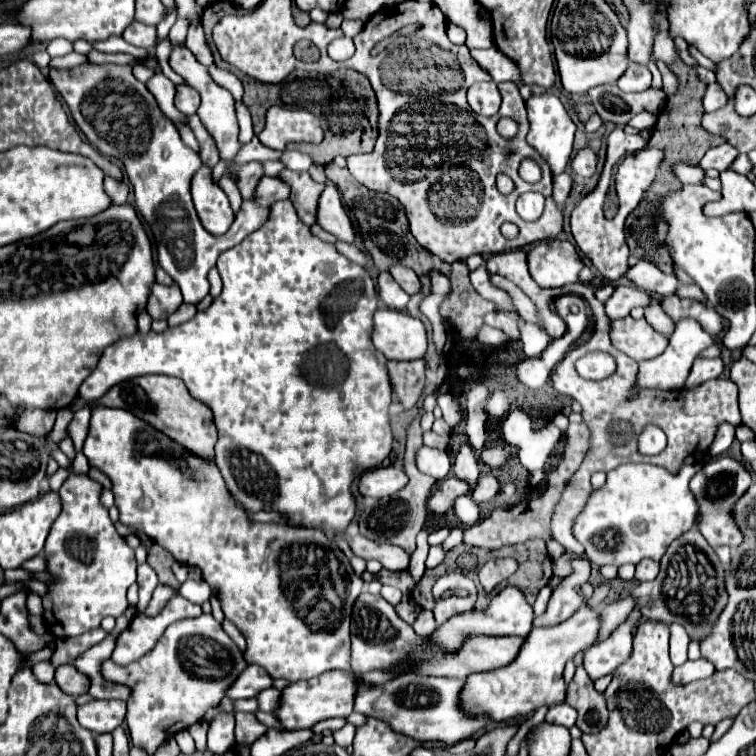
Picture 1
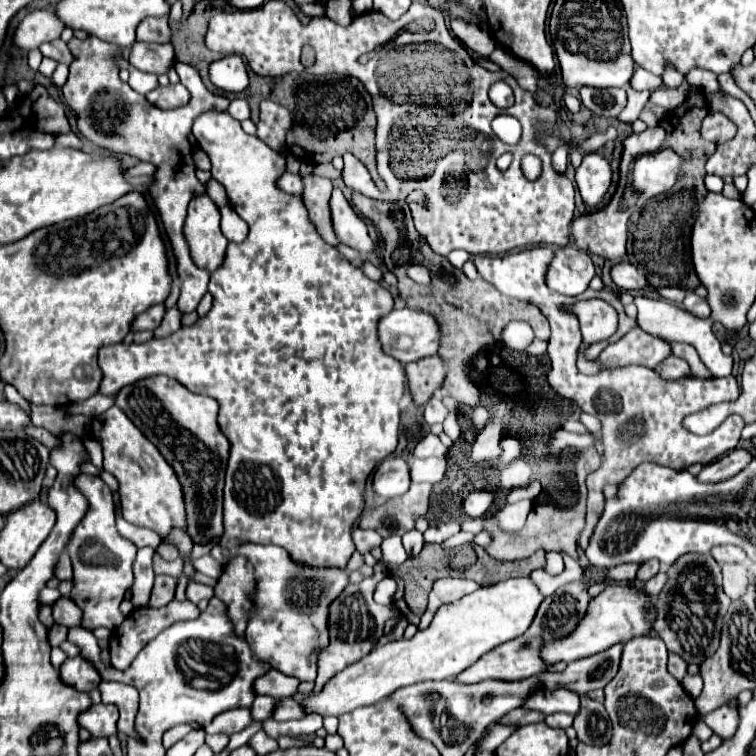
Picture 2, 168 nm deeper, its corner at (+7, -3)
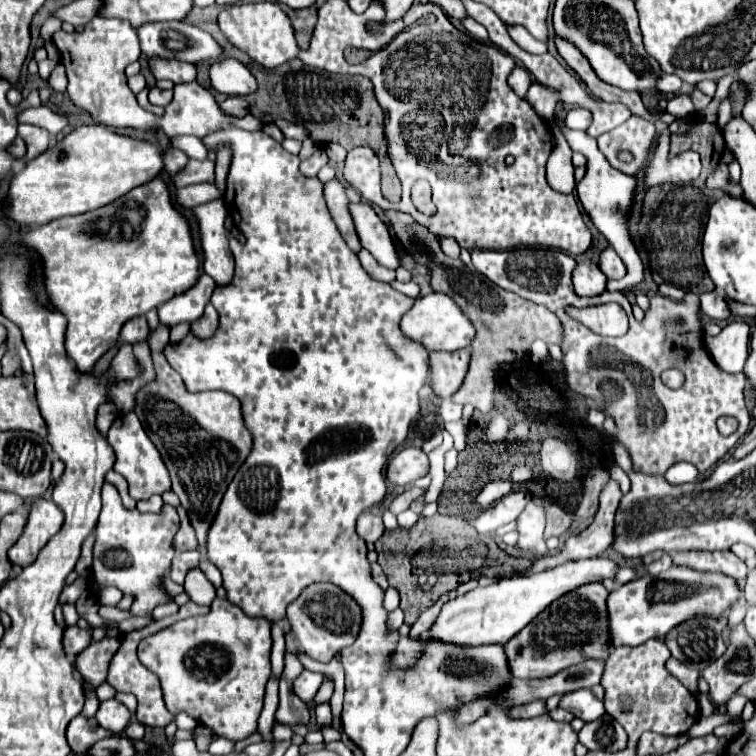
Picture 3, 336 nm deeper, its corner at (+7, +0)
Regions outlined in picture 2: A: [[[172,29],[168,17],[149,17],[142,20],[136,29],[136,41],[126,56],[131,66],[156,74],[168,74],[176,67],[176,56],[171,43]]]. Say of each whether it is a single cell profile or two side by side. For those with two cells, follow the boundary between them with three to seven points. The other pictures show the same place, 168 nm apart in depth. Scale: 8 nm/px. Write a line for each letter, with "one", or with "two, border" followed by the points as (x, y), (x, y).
A: two, border (136, 41), (153, 43), (170, 43)

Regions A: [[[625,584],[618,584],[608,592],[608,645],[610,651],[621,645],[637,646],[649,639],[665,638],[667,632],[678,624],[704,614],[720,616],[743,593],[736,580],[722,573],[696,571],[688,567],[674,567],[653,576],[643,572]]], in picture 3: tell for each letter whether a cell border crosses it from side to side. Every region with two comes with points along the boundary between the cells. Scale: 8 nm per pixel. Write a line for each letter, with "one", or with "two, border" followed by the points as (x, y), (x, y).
A: one

